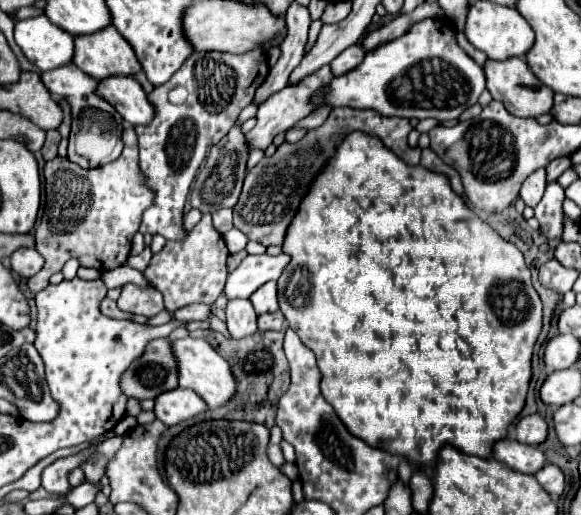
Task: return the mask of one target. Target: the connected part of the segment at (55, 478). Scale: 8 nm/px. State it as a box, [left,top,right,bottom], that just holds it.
[41,444,97,496]

